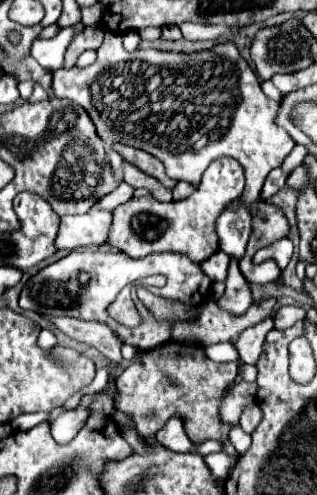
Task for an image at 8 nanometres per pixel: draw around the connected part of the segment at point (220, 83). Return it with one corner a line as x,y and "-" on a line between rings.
107,32
103,46
97,50
97,62
81,70
71,68
71,70
55,72
53,92
57,98
67,98
83,106
89,112
93,124
97,126
97,134
101,140
105,140
107,144
121,142
157,156
165,164
165,170
173,180
187,180
191,184
197,184
207,166
217,156
235,158
245,172
245,190
241,200
247,202
253,212
253,232
247,244
247,252
239,262
239,268
251,284
267,284
279,280
281,268
273,260
253,264
253,254
259,248
269,246
271,242
283,238
289,232
289,224
277,206
259,202
259,196
267,174
273,168
279,168
283,164
285,156
293,150
295,142
283,128
279,128
273,122
279,104
263,94
259,78
249,68
249,64
241,58
237,46
231,40
221,42
211,50
201,50
191,54
163,52
153,48
149,50
137,48
133,52
127,52
121,44
121,36
115,32

